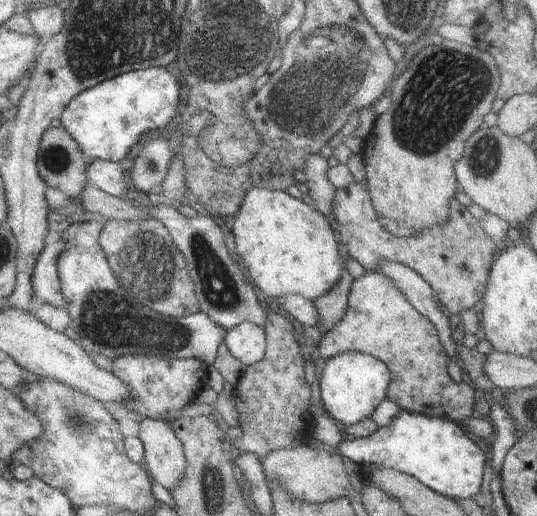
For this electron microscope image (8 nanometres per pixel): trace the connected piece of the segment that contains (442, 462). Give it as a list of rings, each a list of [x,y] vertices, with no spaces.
[[[401,410],[390,424],[379,426],[370,437],[350,438],[348,441],[341,441],[337,449],[342,456],[352,459],[359,469],[368,467],[396,469],[396,471],[412,475],[430,490],[452,500],[467,498],[480,500],[483,470],[487,458],[486,452],[466,437],[463,428],[451,420],[444,419],[444,417],[427,415],[424,412]]]

